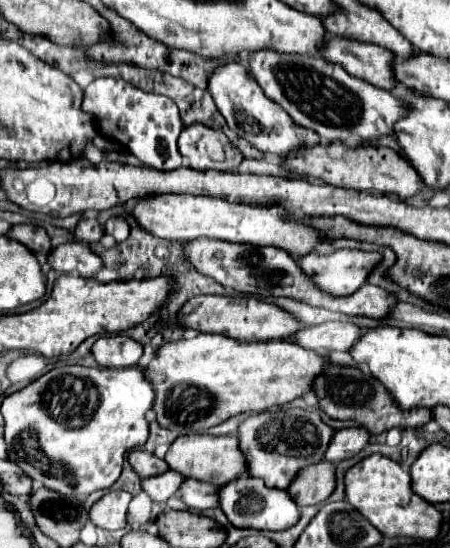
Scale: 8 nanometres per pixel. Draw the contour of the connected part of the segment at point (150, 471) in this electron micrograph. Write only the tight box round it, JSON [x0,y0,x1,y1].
[128,451,168,477]

